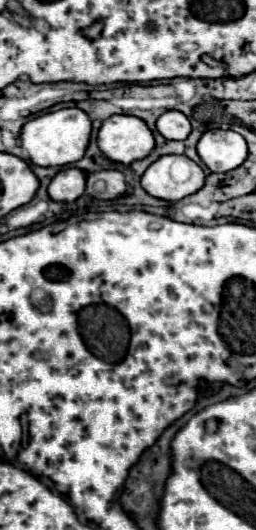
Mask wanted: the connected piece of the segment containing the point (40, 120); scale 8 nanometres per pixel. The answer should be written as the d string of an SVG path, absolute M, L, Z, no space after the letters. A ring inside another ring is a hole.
M76 107L58 109L58 111L50 111L50 113L44 113L40 117L30 119L22 127L20 145L22 145L22 149L26 149L28 159L34 165L64 167L64 165L72 165L84 157L88 141L90 141L90 131L92 131L90 117L82 109L76 109Z

